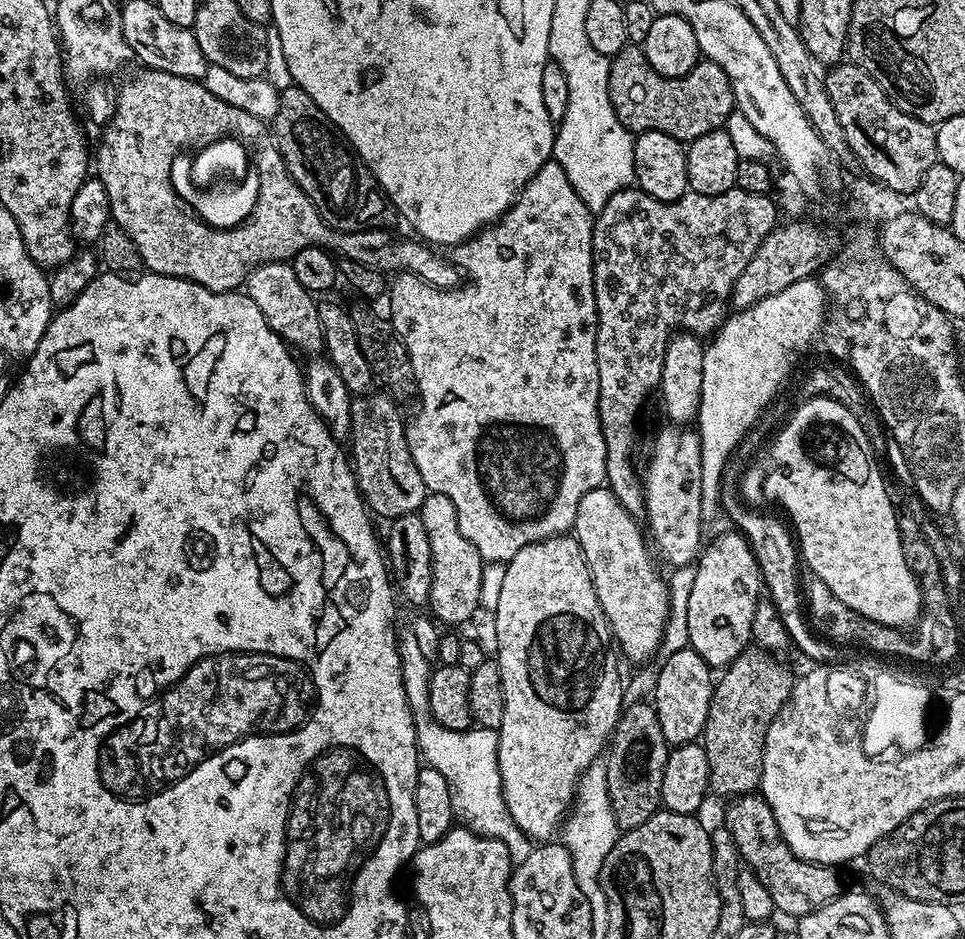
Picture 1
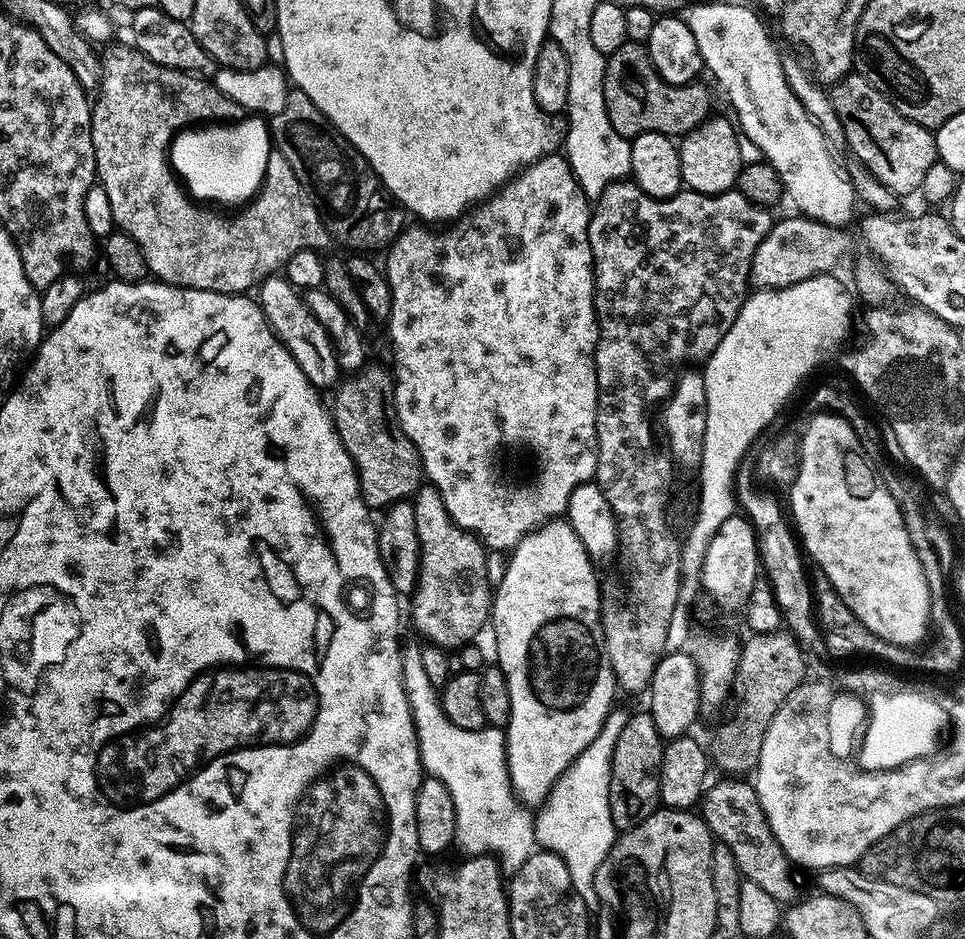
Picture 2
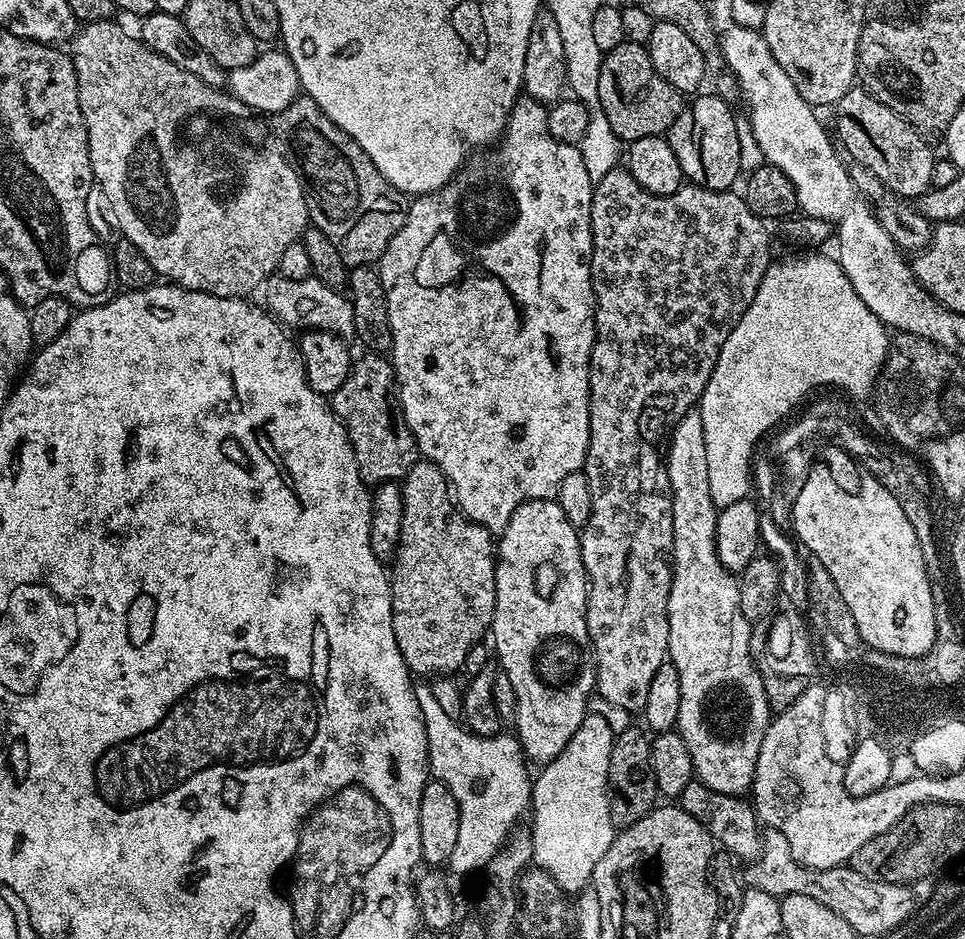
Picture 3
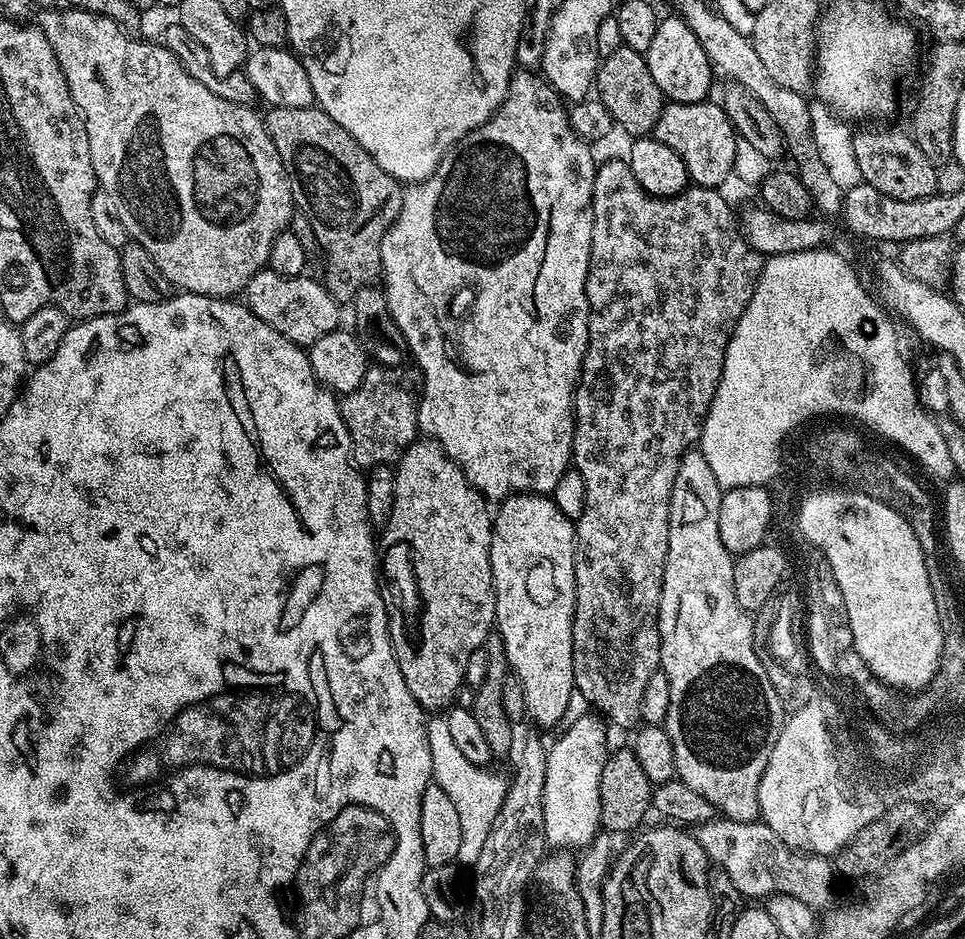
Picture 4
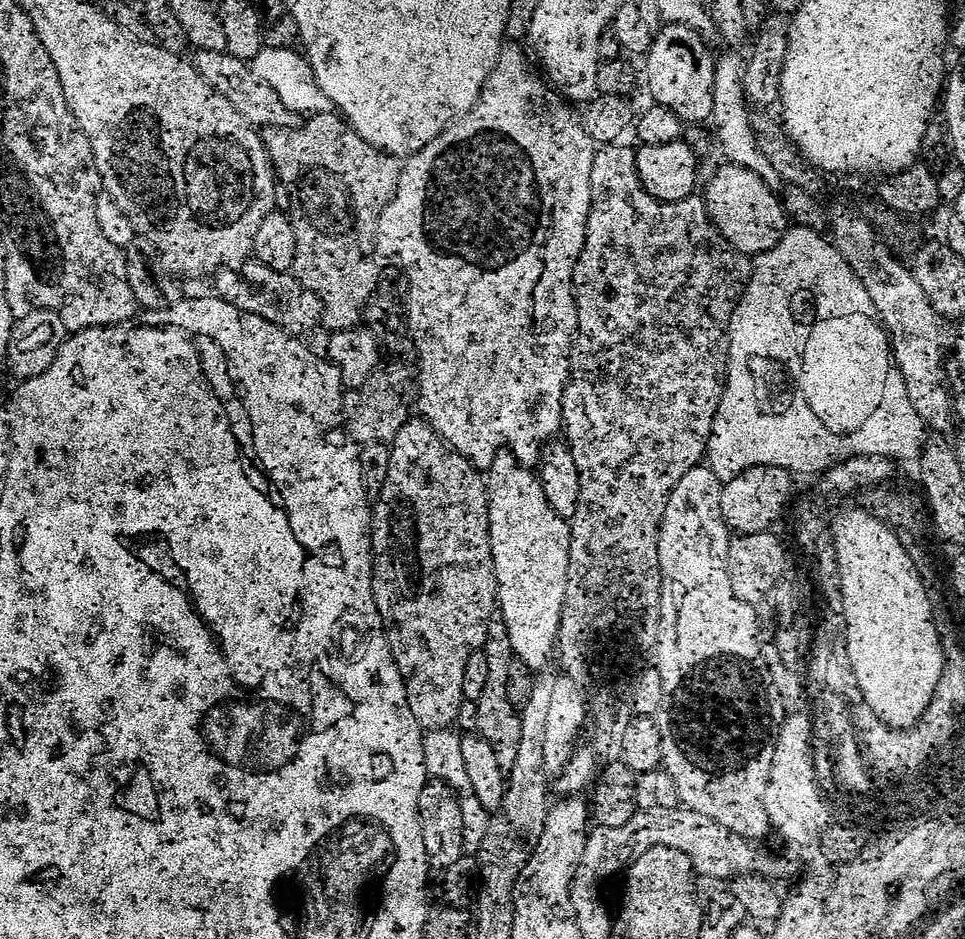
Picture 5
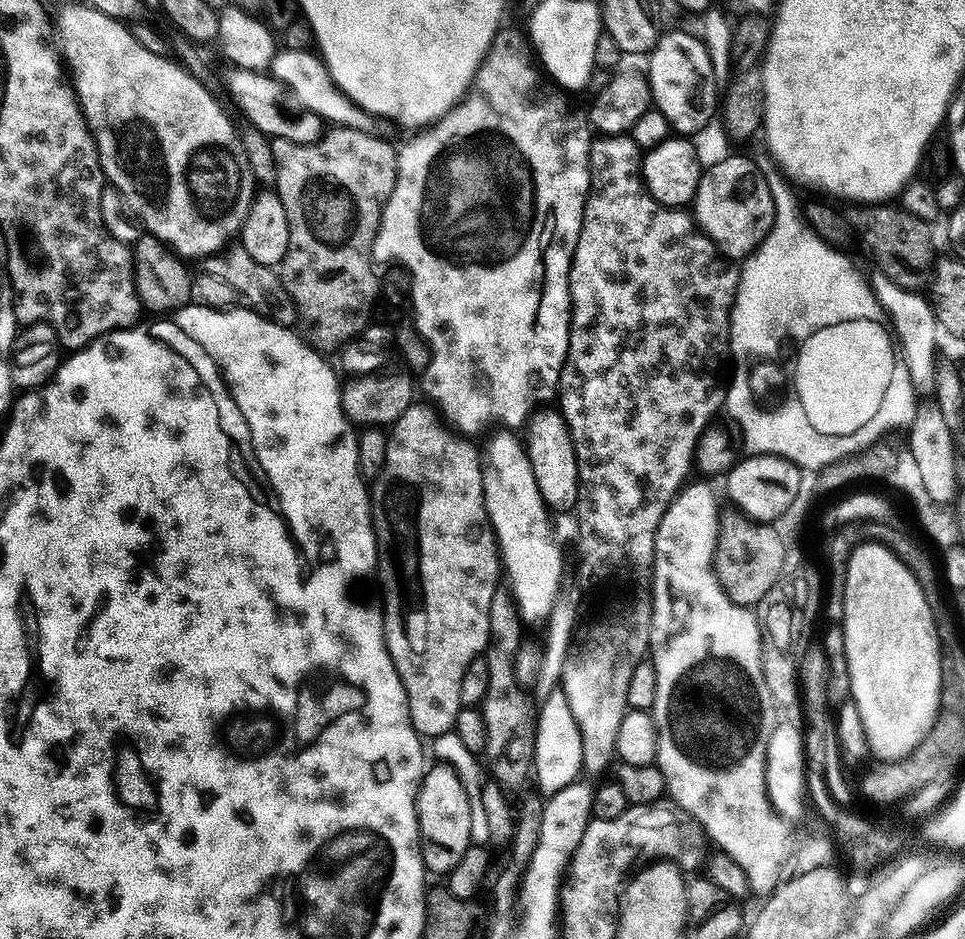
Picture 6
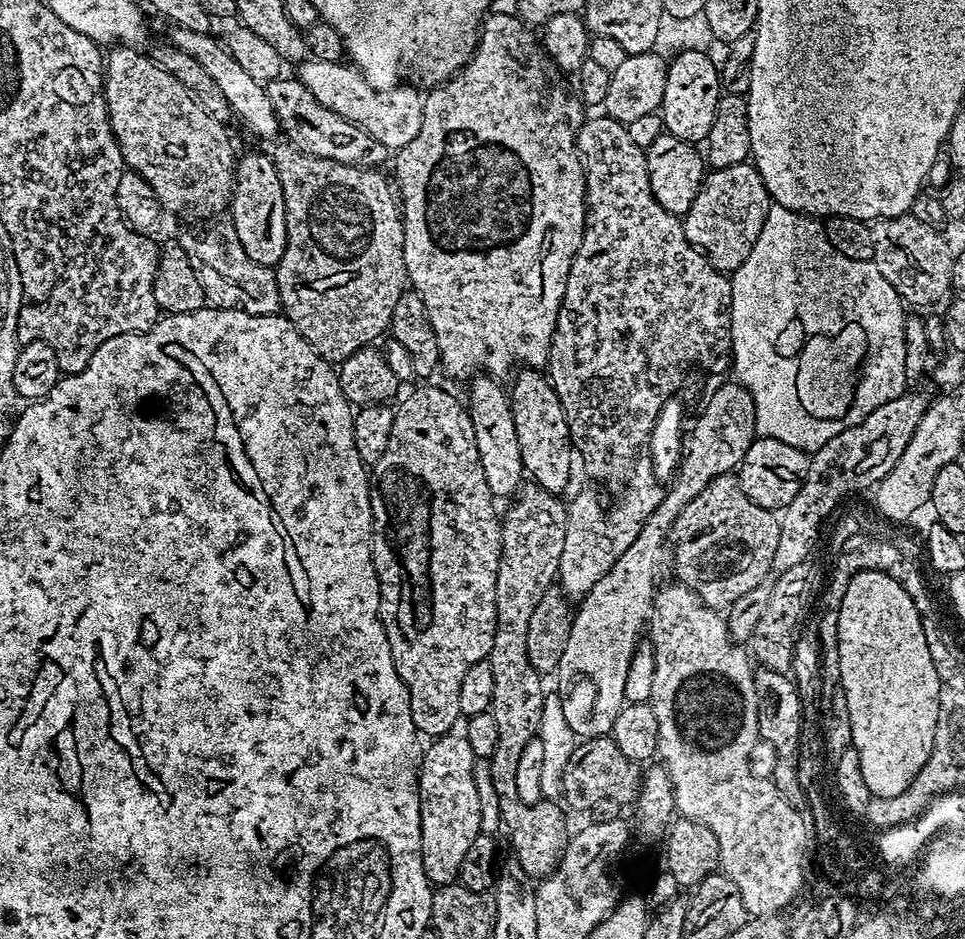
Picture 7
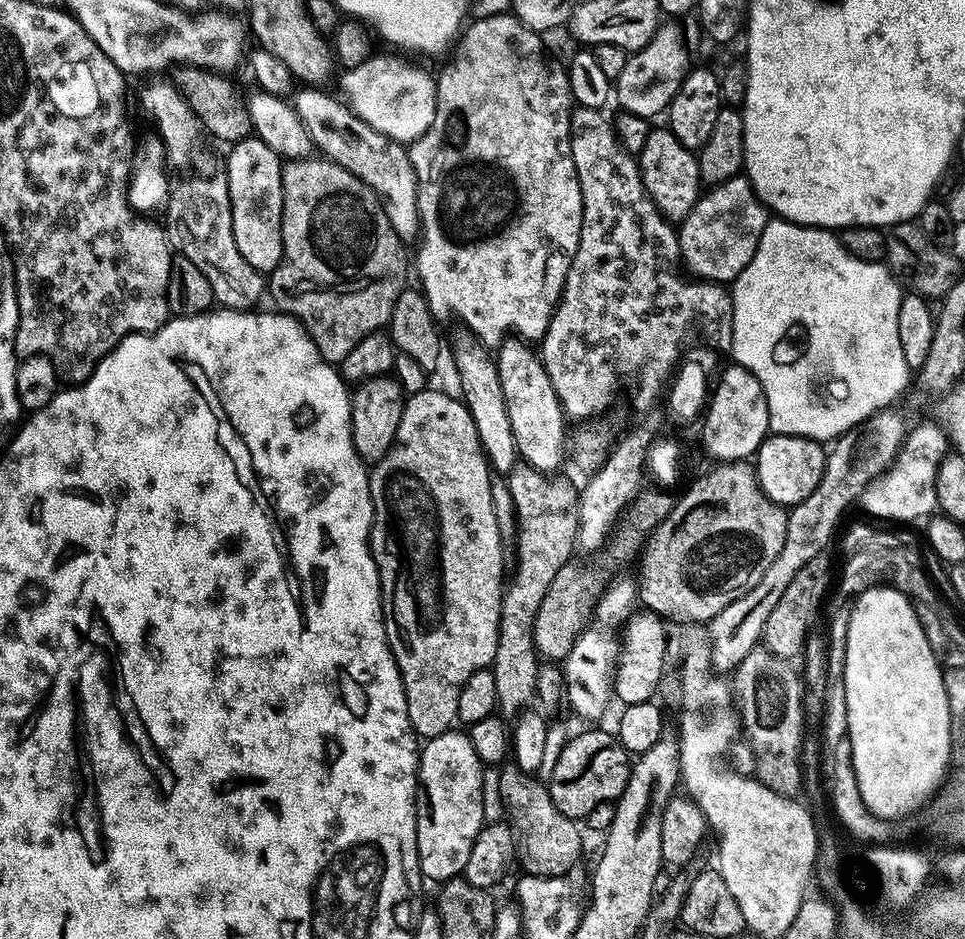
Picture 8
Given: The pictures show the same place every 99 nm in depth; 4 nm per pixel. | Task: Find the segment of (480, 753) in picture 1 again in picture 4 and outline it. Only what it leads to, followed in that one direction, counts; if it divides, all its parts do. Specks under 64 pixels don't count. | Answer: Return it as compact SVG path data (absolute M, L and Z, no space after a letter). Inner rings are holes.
M433 715L428 720L428 741L430 742L430 762L432 763L432 779L442 790L446 790L450 802L458 809L462 829L462 843L458 845L456 860L461 865L475 865L478 854L482 854L482 845L486 842L486 834L490 834L490 826L494 826L494 818L498 818L498 810L502 810L502 802L508 793L509 777L500 772L491 772L488 766L470 762L458 750L458 745L450 735L444 716Z

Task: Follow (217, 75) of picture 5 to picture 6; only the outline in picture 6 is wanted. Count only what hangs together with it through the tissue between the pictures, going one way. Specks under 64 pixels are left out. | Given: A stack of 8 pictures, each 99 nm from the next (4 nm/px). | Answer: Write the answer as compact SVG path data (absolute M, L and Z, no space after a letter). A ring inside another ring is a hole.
M233 67L232 73L226 76L226 92L232 95L234 103L240 107L240 112L261 132L265 138L277 136L286 138L290 142L299 144L312 144L320 139L326 132L325 121L318 114L305 110L298 111L297 116L291 116L284 105L286 89L284 83L267 71L255 72L245 68Z

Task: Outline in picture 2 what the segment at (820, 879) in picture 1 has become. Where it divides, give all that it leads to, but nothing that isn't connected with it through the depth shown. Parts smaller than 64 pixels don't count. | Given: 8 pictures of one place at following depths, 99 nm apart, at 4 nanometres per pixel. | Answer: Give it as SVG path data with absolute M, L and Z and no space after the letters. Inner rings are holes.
M744 778L720 779L724 780L717 784L709 783L702 797L702 815L708 823L708 829L727 848L735 871L744 880L754 882L754 886L762 886L762 890L766 890L766 894L770 894L770 898L774 898L781 906L793 903L798 896L796 884L792 881L793 869L787 854L774 838L774 830L770 830L770 822L762 810L762 802L755 787L749 781L747 784Z

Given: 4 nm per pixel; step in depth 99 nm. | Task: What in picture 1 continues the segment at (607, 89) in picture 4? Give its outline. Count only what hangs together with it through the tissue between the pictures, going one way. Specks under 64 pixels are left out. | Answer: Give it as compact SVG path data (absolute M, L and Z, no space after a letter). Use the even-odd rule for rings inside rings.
M627 44L611 61L610 106L614 106L618 122L633 134L658 130L675 140L691 142L702 134L721 131L732 112L737 111L730 78L712 60L701 59L690 74L678 78L658 74L638 44Z

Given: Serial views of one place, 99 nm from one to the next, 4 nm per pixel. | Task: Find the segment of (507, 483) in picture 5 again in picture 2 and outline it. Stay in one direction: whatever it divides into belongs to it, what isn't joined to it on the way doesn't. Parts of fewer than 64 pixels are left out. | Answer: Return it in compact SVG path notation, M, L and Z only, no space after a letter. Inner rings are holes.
M557 518L541 524L539 528L527 532L526 535L516 543L515 548L511 549L508 565L504 568L504 577L500 584L495 585L494 595L492 597L492 610L490 613L490 632L496 635L496 660L495 663L504 671L506 682L510 686L510 722L506 729L506 743L508 745L508 773L512 779L512 788L516 795L524 804L529 806L539 806L543 804L548 796L548 791L556 785L556 779L565 772L594 742L598 730L602 730L602 722L606 722L609 712L613 711L614 704L612 699L618 696L618 685L612 667L608 661L608 656L604 652L604 627L600 621L600 598L602 589L596 581L596 572L592 569L594 564L593 557L588 555L588 551L582 546L578 534L568 525L567 519Z

